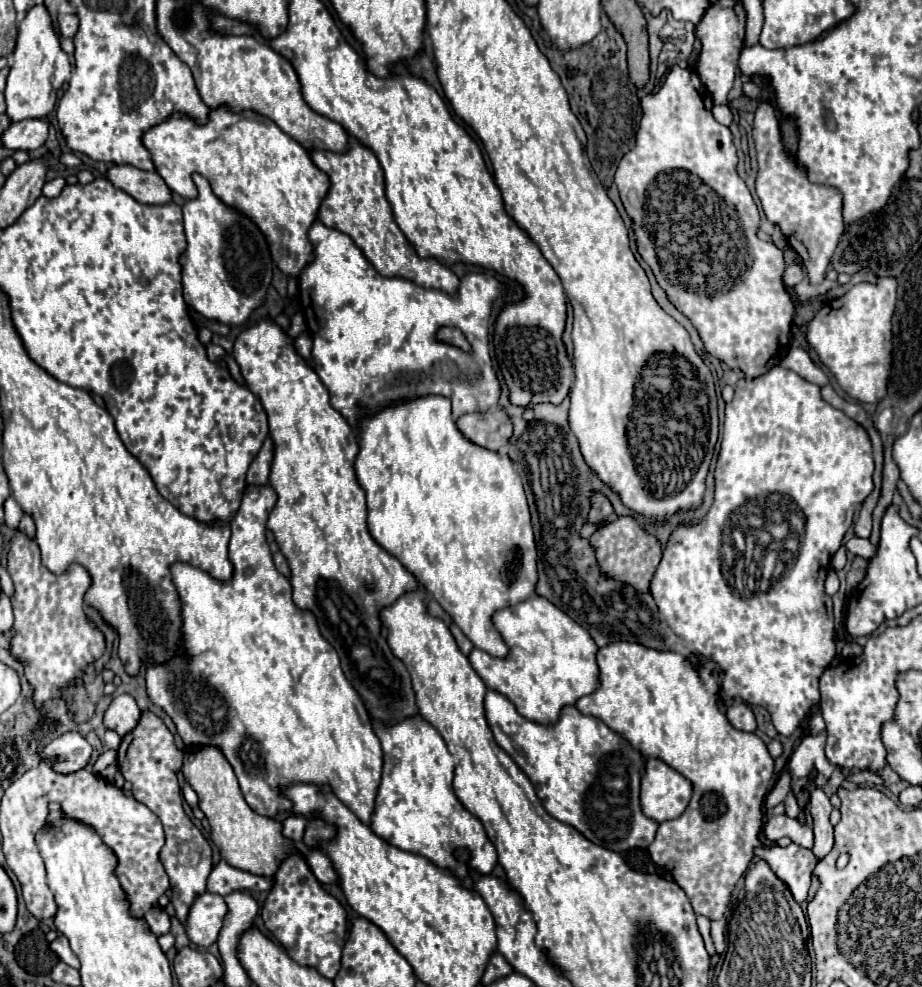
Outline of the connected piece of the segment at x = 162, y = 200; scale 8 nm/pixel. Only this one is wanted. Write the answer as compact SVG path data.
M112 166L104 174L116 188L128 192L140 204L168 204L172 192L156 172L144 172L134 166Z

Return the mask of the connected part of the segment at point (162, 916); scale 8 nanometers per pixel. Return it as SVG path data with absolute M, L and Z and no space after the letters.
M152 906L150 912L144 914L144 920L154 936L164 936L170 930L170 918L160 906Z

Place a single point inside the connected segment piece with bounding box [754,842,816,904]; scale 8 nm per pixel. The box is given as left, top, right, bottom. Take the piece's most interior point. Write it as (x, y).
(794, 865)

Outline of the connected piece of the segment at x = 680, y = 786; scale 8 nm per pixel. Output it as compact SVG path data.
M648 758L644 776L640 780L640 806L642 812L656 820L666 822L678 818L692 796L692 784L658 758Z

